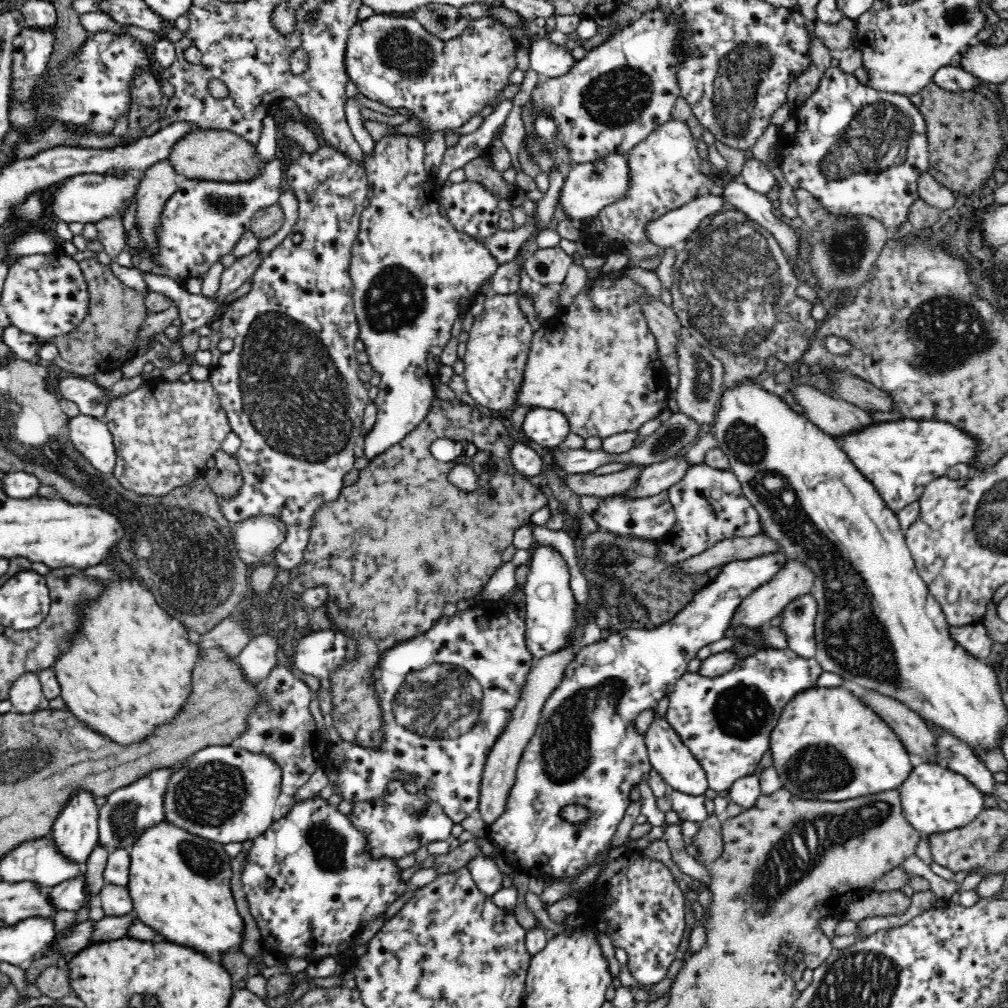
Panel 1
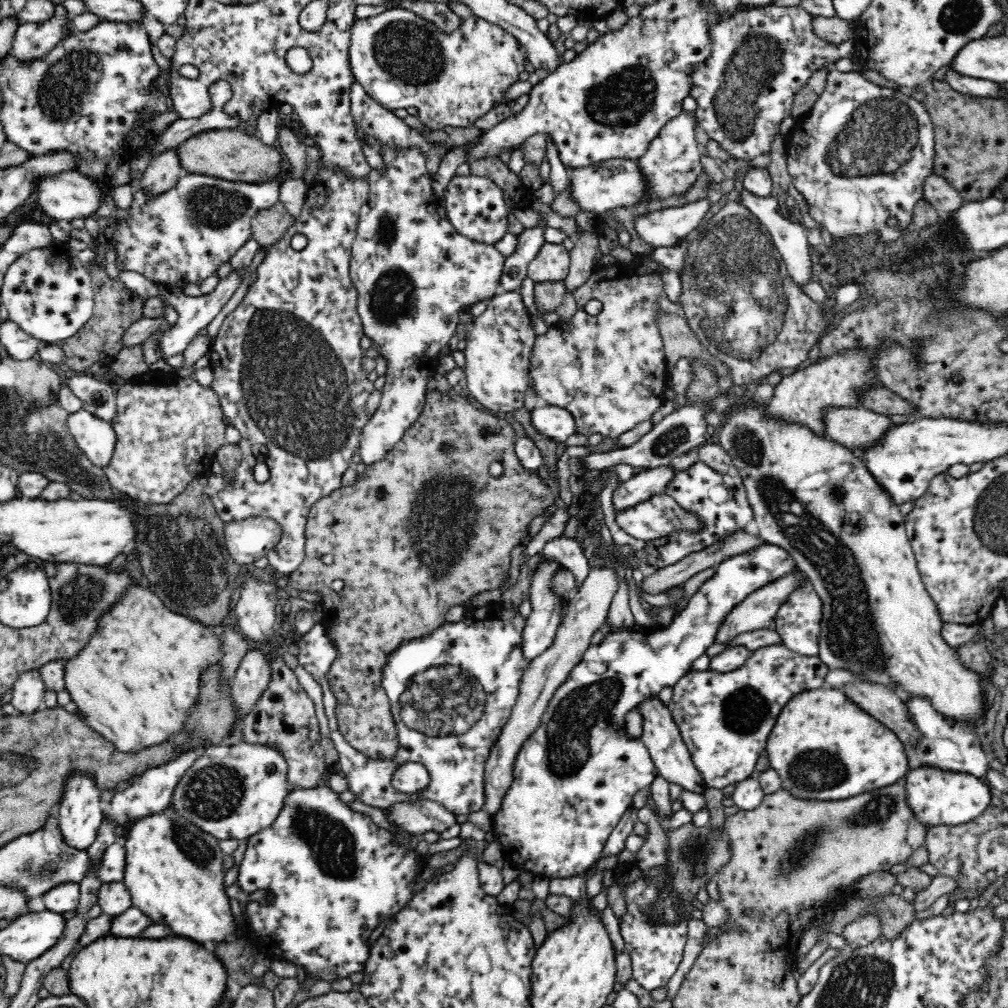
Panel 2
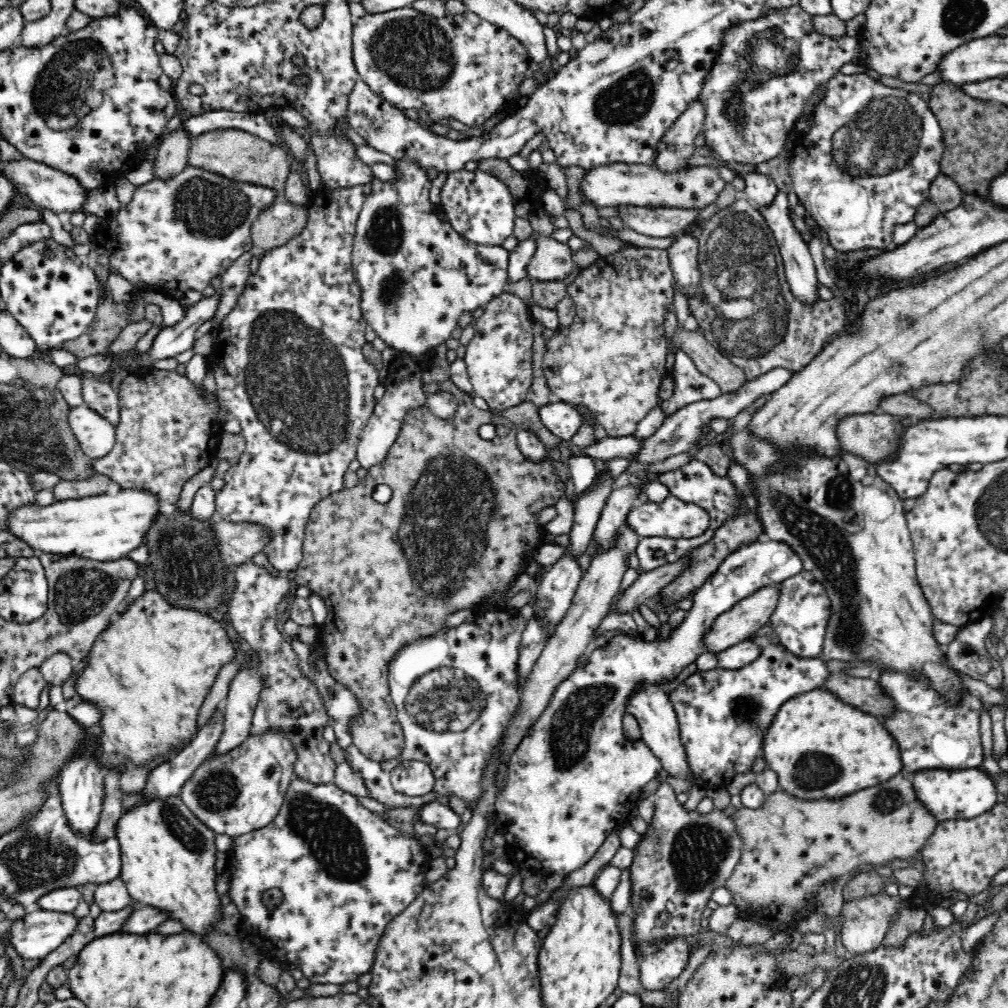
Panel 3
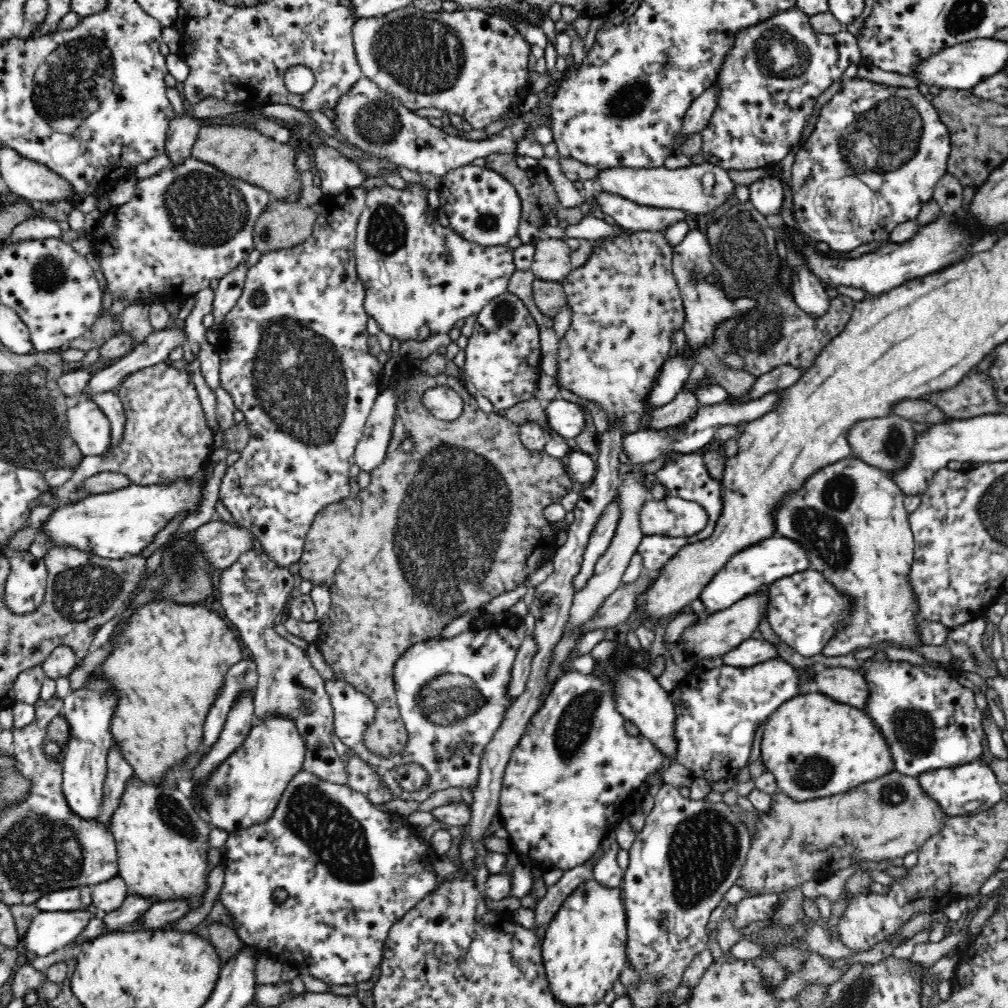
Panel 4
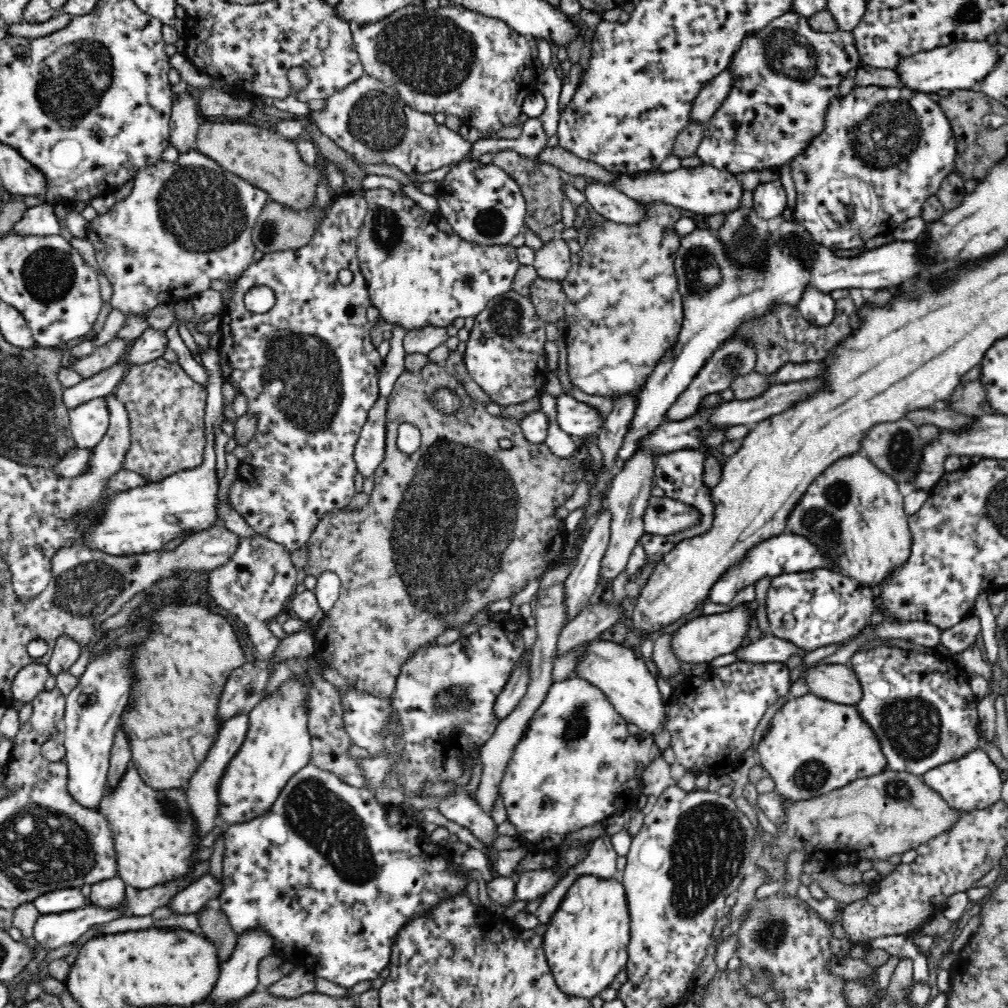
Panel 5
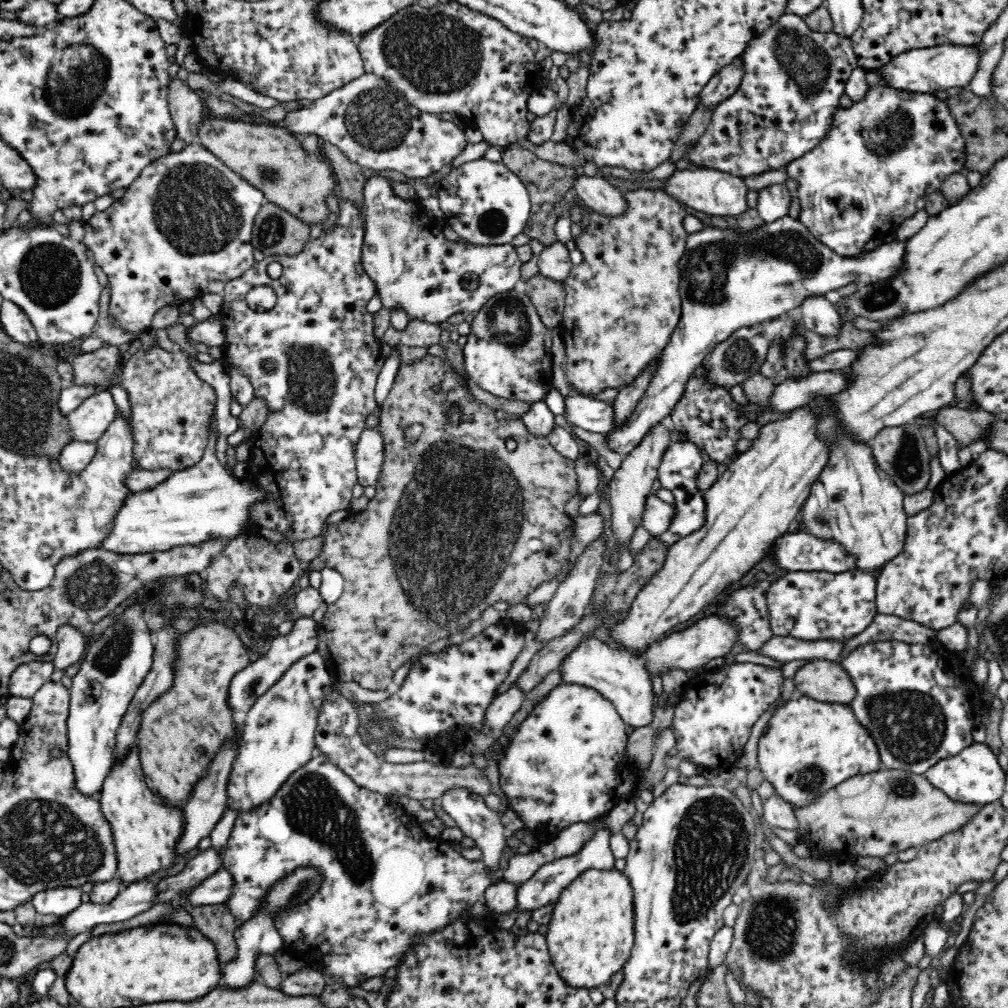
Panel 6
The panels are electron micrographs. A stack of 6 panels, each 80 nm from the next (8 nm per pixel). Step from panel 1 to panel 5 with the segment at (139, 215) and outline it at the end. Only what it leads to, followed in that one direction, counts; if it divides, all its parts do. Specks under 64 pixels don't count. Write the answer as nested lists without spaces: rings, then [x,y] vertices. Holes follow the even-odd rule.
[[[187,91],[174,102],[170,117],[170,145],[177,149],[178,154],[196,148],[196,140],[203,121],[198,112],[197,99]]]

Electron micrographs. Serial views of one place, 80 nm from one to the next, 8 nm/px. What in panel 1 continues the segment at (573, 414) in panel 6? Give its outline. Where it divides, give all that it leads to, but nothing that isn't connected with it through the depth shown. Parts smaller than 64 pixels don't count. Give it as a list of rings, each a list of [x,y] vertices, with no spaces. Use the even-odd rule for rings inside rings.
[[[535,408],[525,414],[520,439],[527,444],[534,443],[552,449],[563,445],[568,434],[568,419],[562,413],[552,409]]]

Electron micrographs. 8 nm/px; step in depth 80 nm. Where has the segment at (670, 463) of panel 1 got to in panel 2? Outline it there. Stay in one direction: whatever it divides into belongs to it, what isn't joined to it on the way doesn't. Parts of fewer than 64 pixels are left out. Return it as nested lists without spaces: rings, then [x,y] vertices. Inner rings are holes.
[[[671,464],[638,469],[631,479],[620,483],[613,491],[614,509],[624,510],[658,495],[673,481],[678,472]]]

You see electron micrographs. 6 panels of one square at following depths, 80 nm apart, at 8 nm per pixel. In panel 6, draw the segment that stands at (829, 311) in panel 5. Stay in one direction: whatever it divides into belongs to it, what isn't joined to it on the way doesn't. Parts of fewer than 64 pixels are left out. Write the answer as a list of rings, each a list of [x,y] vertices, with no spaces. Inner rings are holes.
[[[810,296],[799,308],[801,322],[812,332],[822,336],[840,332],[840,314],[832,296]]]

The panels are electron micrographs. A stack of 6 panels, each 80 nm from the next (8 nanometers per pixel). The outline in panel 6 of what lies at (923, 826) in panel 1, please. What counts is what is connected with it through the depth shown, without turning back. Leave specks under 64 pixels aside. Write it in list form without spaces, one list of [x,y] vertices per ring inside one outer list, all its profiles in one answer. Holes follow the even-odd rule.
[[[976,742],[964,748],[960,754],[937,762],[924,775],[928,782],[944,792],[948,799],[956,803],[972,803],[980,806],[1000,799],[1006,785],[1006,773],[1000,768],[998,756],[988,745]]]

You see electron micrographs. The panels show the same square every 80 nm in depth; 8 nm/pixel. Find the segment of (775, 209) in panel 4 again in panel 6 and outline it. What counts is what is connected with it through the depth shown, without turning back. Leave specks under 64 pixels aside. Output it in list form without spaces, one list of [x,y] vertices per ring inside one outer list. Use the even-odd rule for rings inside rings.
[[[788,183],[772,184],[758,190],[756,210],[766,223],[776,222],[788,215],[790,200],[793,196],[792,186]]]

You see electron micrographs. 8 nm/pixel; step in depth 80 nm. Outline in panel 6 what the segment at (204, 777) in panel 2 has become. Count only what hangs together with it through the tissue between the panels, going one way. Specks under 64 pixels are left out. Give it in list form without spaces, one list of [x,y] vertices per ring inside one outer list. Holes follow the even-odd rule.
[[[318,652],[298,659],[248,711],[239,749],[230,770],[226,808],[241,815],[267,802],[284,786],[289,776],[315,755],[314,734],[320,700],[335,688],[335,678]]]

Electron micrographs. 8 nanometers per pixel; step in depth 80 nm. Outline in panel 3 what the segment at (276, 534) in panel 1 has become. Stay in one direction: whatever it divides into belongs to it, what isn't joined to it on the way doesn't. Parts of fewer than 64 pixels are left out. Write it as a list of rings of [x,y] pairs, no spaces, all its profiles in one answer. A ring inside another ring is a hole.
[[[216,514],[213,518],[220,555],[226,565],[246,564],[272,542],[272,531],[264,525],[227,522]]]

